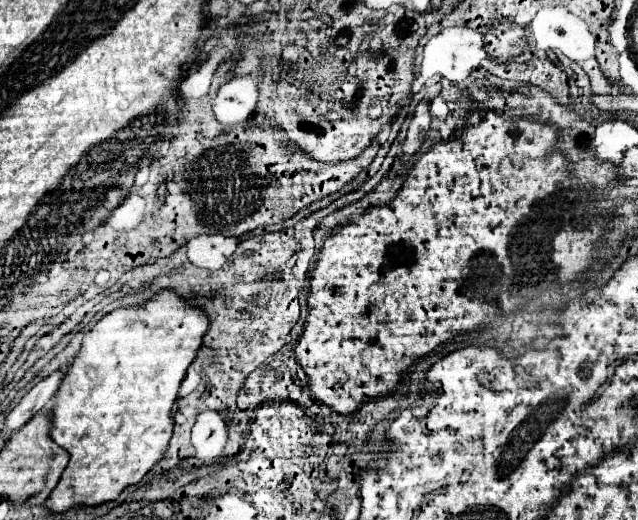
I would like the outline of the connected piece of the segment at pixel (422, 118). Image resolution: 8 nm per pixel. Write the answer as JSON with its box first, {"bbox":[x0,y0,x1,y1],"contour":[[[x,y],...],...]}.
{"bbox":[400,100,430,166],"contour":[[[424,100],[424,102],[420,102],[416,106],[412,122],[410,122],[410,128],[408,128],[408,136],[406,136],[404,144],[402,144],[402,156],[400,156],[402,166],[406,166],[412,160],[412,156],[420,150],[428,128],[430,128],[430,106]]]}

